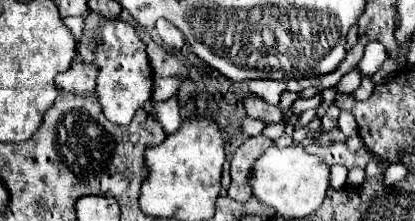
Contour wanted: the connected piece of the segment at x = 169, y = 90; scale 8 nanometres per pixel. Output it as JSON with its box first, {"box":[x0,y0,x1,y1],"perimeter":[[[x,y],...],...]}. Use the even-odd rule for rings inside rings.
{"box":[153,76,189,102],"perimeter":[[[155,76],[153,80],[153,100],[155,102],[165,102],[167,98],[171,96],[177,96],[179,92],[179,86],[189,80],[189,76],[167,76],[167,78],[161,78],[161,76]]]}

